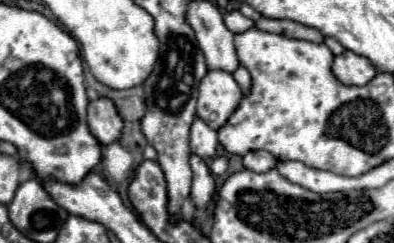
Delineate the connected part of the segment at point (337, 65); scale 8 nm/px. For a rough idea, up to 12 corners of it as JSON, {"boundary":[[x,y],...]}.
{"boundary":[[344,50],[332,72],[346,86],[366,86],[376,76],[368,58]]}

